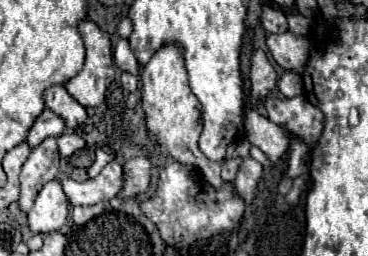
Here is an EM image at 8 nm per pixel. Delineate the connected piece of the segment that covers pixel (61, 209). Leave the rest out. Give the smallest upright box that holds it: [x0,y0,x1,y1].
[28,181,68,233]

